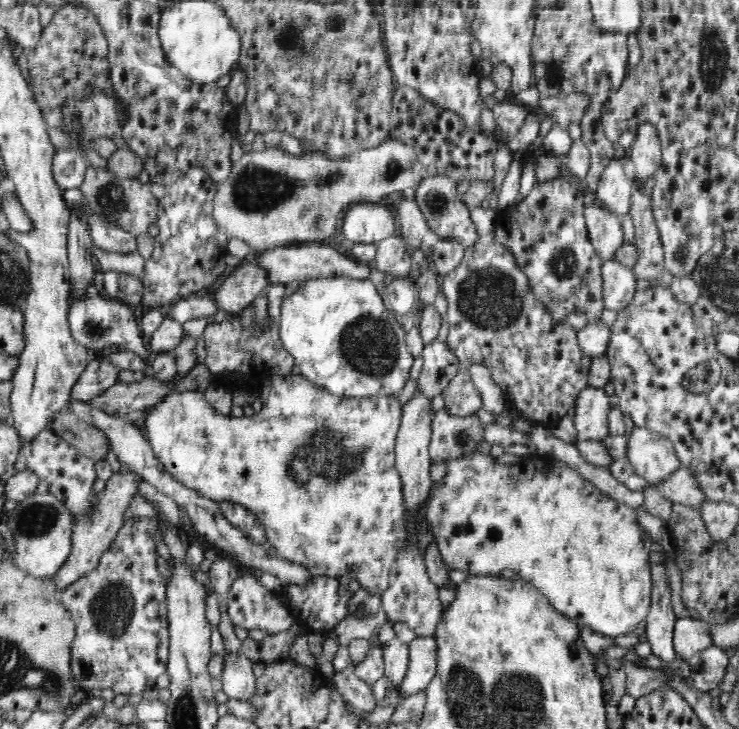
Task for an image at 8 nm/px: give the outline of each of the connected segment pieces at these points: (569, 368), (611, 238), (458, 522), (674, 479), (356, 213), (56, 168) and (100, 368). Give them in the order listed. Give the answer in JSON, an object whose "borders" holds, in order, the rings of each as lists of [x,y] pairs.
{"borders":[[[[494,234],[481,236],[474,246],[466,247],[463,254],[462,262],[448,274],[442,274],[440,277],[440,289],[444,293],[448,302],[448,339],[445,344],[448,349],[454,354],[456,360],[458,360],[459,371],[469,372],[470,366],[476,362],[476,364],[482,364],[490,370],[494,382],[502,389],[504,394],[505,409],[515,410],[517,416],[522,417],[532,425],[538,424],[544,426],[544,428],[550,430],[555,428],[560,419],[568,414],[568,410],[574,406],[574,400],[576,396],[580,394],[582,390],[585,390],[589,385],[587,382],[588,372],[590,371],[591,360],[586,357],[585,353],[579,348],[577,342],[577,331],[564,322],[555,322],[549,312],[546,312],[546,308],[542,306],[540,301],[534,298],[532,292],[530,292],[530,286],[528,286],[528,278],[524,276],[524,272],[518,266],[518,263],[514,260],[514,255],[510,253],[508,247],[500,244],[494,237]]],[[[598,200],[598,203],[588,202],[584,214],[590,244],[594,247],[596,253],[598,253],[600,260],[614,259],[614,252],[624,243],[621,217],[619,217],[617,213],[606,208],[600,200]]],[[[478,451],[460,459],[451,459],[446,462],[446,474],[431,487],[429,498],[424,504],[423,520],[426,522],[428,532],[432,533],[444,564],[450,571],[463,570],[474,575],[499,575],[505,568],[511,568],[520,575],[522,580],[532,583],[558,612],[574,619],[578,626],[591,628],[594,632],[612,638],[632,634],[636,626],[647,618],[653,586],[648,556],[656,542],[652,540],[650,533],[640,526],[636,519],[636,511],[631,506],[610,498],[588,479],[570,469],[566,463],[558,462],[550,456],[546,456],[544,460],[543,455],[534,454],[530,464],[526,466],[498,464],[497,460],[490,455],[484,456]]],[[[678,466],[666,480],[653,485],[656,491],[673,503],[687,504],[696,509],[700,502],[707,500],[702,494],[702,490],[698,489],[698,483],[692,479],[692,473],[687,467]]],[[[379,203],[352,205],[343,218],[343,236],[350,244],[358,242],[379,243],[394,236],[396,222],[388,206]]],[[[60,149],[53,154],[53,177],[64,192],[80,188],[88,166],[87,159],[76,149]]],[[[93,355],[86,364],[85,372],[78,378],[71,397],[78,401],[90,401],[104,390],[118,383],[120,370],[102,355]]]]}

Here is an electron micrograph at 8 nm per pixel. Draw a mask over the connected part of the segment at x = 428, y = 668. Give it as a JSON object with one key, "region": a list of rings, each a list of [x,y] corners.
{"region":[[[434,637],[418,638],[409,642],[408,668],[398,690],[407,696],[425,691],[436,672],[436,641]]]}

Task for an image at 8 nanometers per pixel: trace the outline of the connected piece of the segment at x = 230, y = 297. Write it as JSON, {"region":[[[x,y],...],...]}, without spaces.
{"region":[[[244,261],[214,292],[214,303],[220,311],[240,313],[269,285],[264,269]]]}

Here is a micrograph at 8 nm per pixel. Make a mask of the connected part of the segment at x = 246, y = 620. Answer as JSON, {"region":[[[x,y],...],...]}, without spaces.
{"region":[[[238,575],[224,601],[227,602],[227,612],[232,624],[238,624],[246,630],[266,630],[275,635],[288,630],[294,624],[289,608],[284,607],[275,594],[262,585],[258,576]]]}

